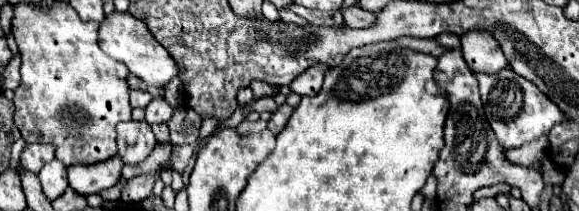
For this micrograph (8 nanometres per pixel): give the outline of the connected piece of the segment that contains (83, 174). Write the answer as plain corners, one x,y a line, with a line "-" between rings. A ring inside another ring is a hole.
114,155
108,163
96,167
68,167
70,187
80,195
100,193
102,189
114,187
122,179
122,159

